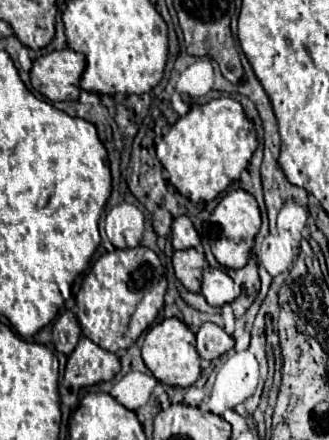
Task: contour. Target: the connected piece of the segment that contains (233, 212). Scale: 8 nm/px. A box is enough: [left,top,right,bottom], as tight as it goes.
[207,189,261,269]

